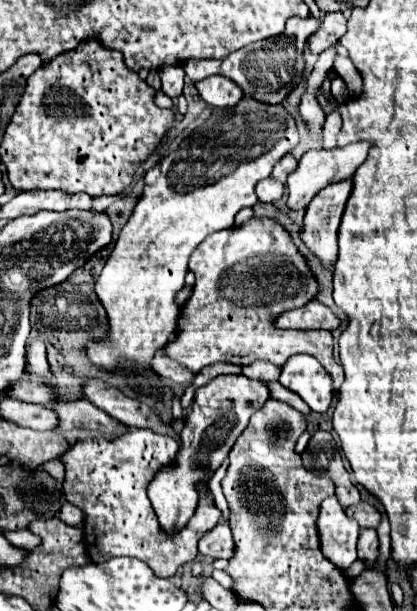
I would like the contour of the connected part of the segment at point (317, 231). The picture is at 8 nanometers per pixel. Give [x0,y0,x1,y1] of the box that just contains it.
[302,179,352,267]

